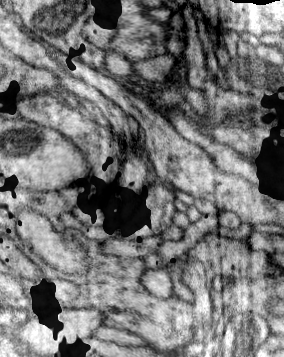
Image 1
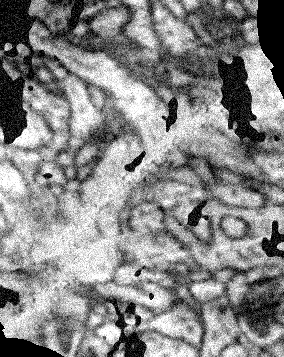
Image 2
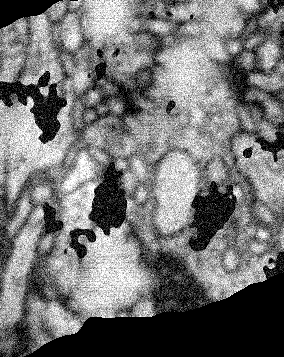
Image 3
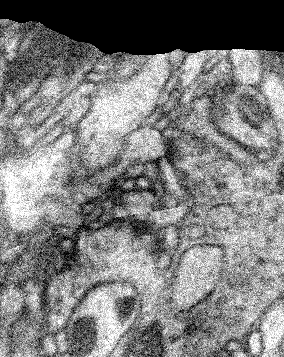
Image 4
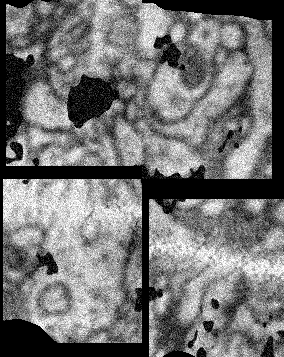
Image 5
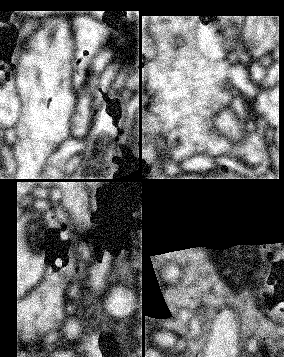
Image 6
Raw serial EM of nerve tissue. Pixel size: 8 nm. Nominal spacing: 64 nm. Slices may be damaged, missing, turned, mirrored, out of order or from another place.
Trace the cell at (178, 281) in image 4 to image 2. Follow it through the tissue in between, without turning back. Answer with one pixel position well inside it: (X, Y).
(8, 177)

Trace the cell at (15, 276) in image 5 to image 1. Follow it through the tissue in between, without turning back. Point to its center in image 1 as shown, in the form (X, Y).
(240, 340)

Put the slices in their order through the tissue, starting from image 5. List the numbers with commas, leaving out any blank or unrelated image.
5, 2, 1, 3, 6, 4

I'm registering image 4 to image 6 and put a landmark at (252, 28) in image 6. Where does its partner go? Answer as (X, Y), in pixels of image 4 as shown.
(177, 216)

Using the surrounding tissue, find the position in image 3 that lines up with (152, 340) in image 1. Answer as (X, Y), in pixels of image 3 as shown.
(228, 95)

